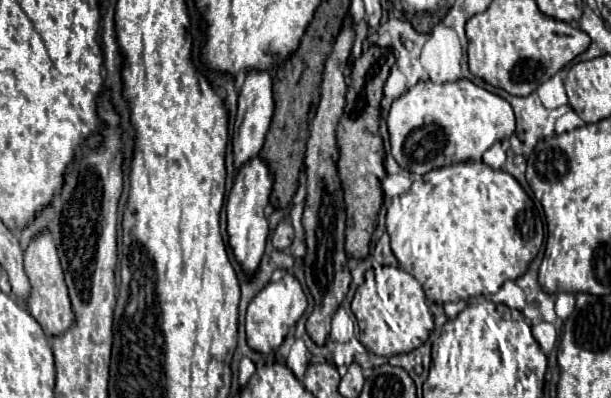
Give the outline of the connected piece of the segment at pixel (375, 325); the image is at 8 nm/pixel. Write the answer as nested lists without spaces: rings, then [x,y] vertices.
[[[371,265],[369,275],[367,270],[364,283],[357,289],[351,303],[359,323],[361,345],[383,357],[409,353],[423,345],[434,329],[434,316],[425,301],[421,283],[411,273],[393,266]]]

